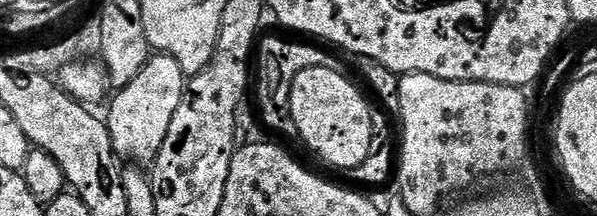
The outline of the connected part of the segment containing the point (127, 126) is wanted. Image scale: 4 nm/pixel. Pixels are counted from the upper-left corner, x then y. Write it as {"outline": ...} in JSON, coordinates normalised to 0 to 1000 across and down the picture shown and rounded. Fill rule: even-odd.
{"outline":[[[273,250],[250,255],[245,306],[238,306],[231,361],[218,380],[218,398],[199,412],[186,449],[188,505],[178,532],[178,569],[184,602],[184,639],[191,657],[191,694],[203,745],[219,750],[228,769],[248,769],[256,755],[271,694],[271,657],[278,657],[278,602],[285,602],[285,546],[308,449],[312,356],[305,306],[288,259]]]}

